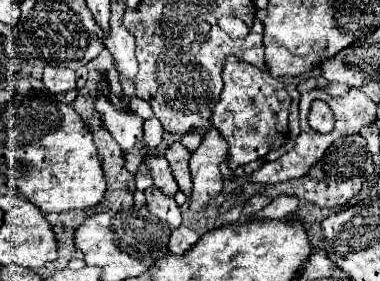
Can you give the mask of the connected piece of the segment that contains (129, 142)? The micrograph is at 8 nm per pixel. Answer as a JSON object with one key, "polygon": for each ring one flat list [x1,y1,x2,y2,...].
{"polygon":[[102,73,102,81,98,87,98,97,94,101,94,109,100,113,102,127,116,139,120,149,126,153,134,145,142,141,142,123,144,119,138,115,128,115,122,109,118,109,110,101,110,85,106,79,106,73]]}

